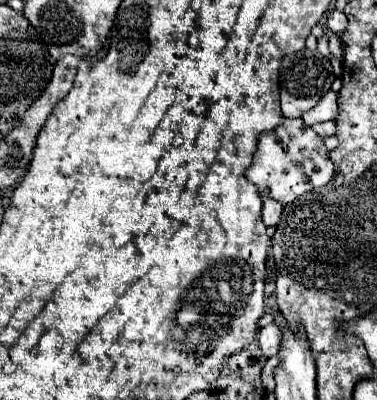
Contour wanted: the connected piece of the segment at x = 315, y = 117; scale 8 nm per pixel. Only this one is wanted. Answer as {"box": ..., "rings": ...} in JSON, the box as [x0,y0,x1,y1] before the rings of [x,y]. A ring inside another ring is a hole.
{"box":[303,91,339,125],"rings":[[[329,91],[329,93],[323,95],[323,99],[311,111],[307,111],[303,115],[303,121],[307,125],[315,125],[315,123],[321,123],[321,121],[331,121],[331,119],[335,119],[337,109],[339,109],[339,105],[337,105],[337,93]]]}

